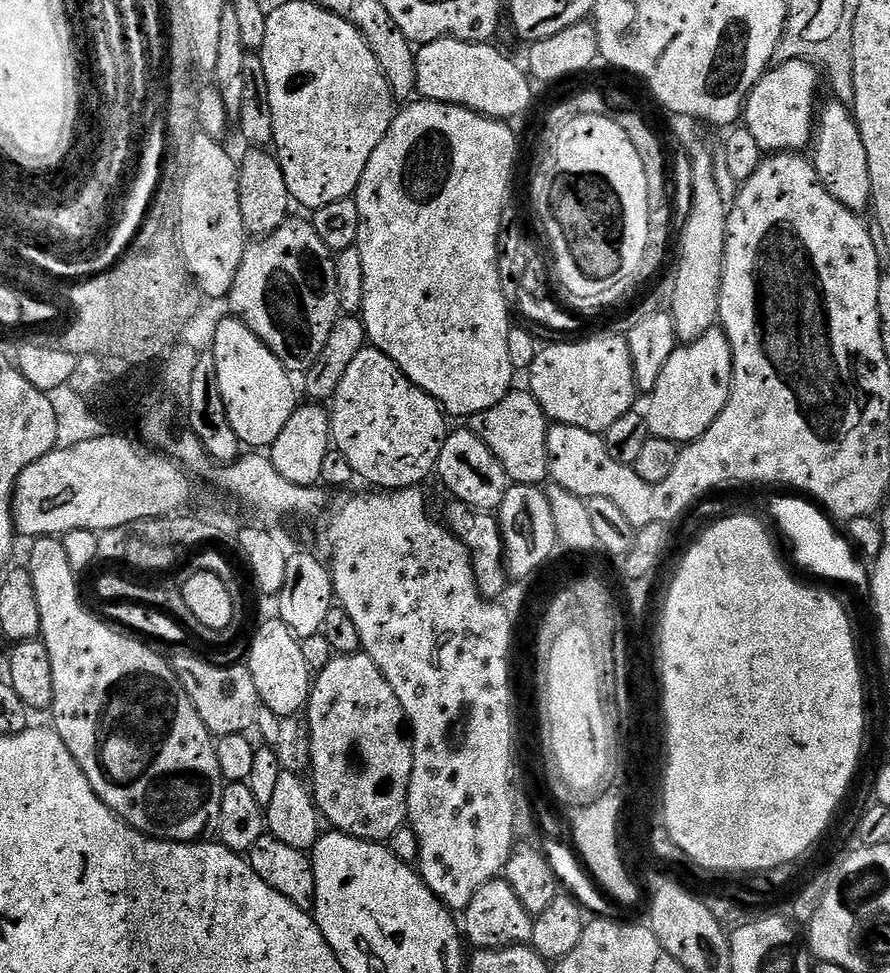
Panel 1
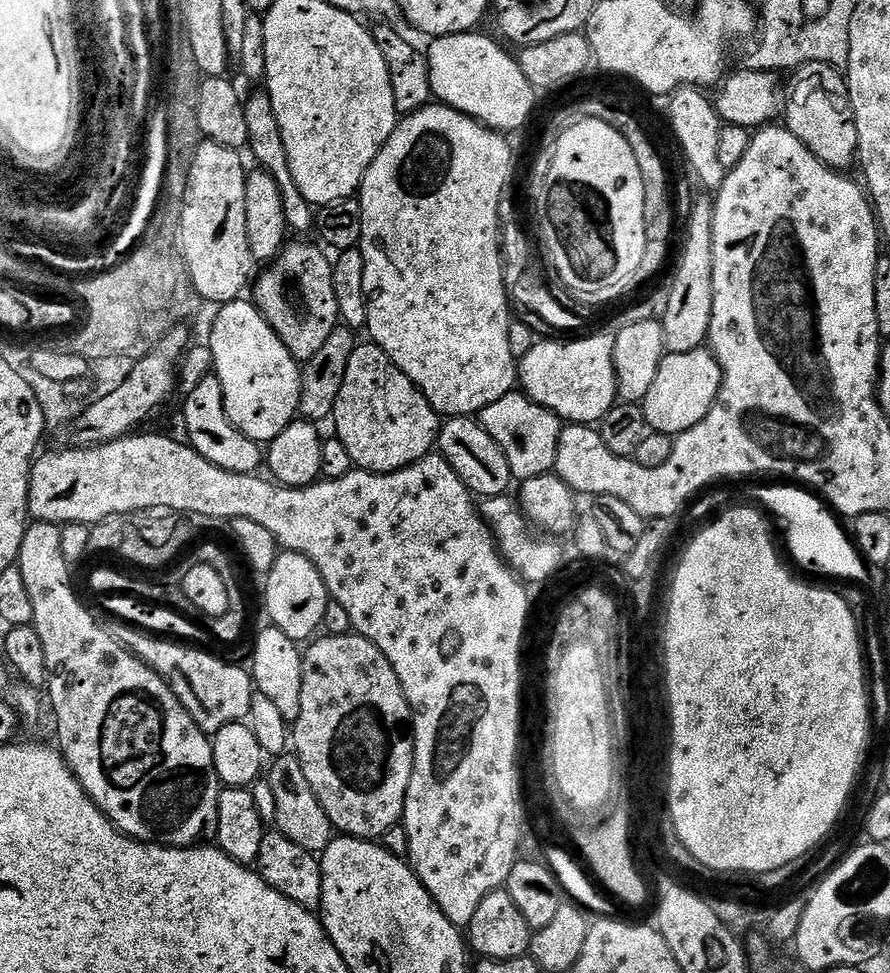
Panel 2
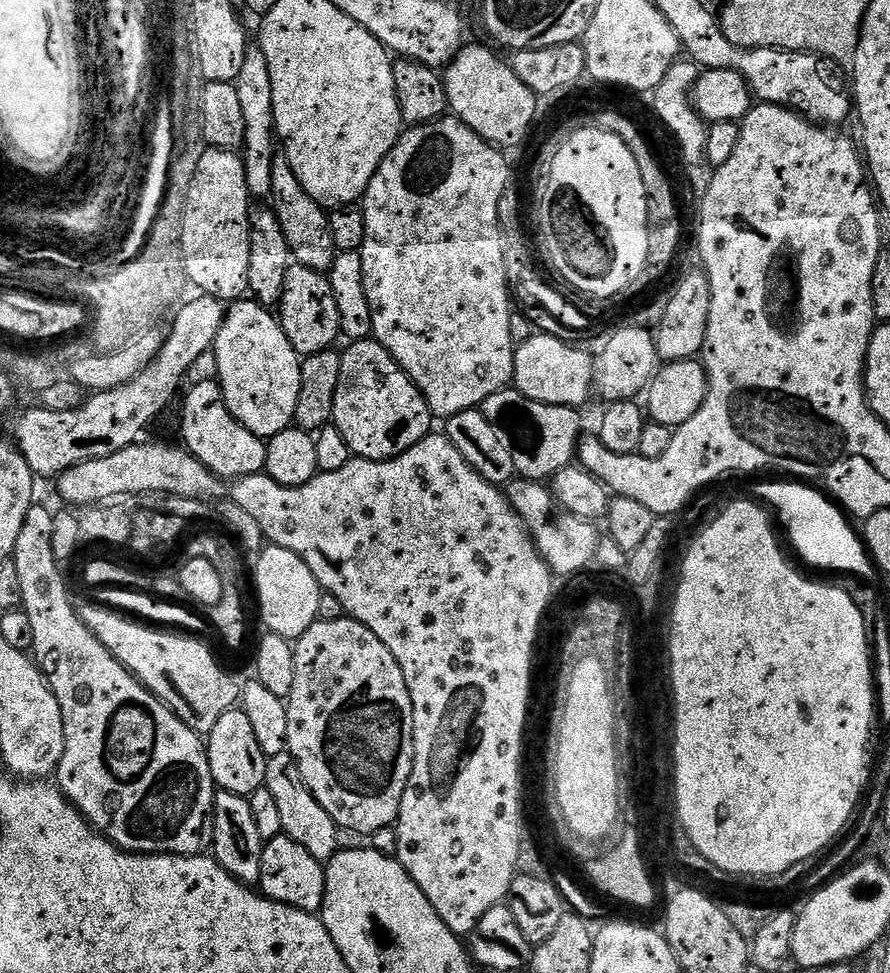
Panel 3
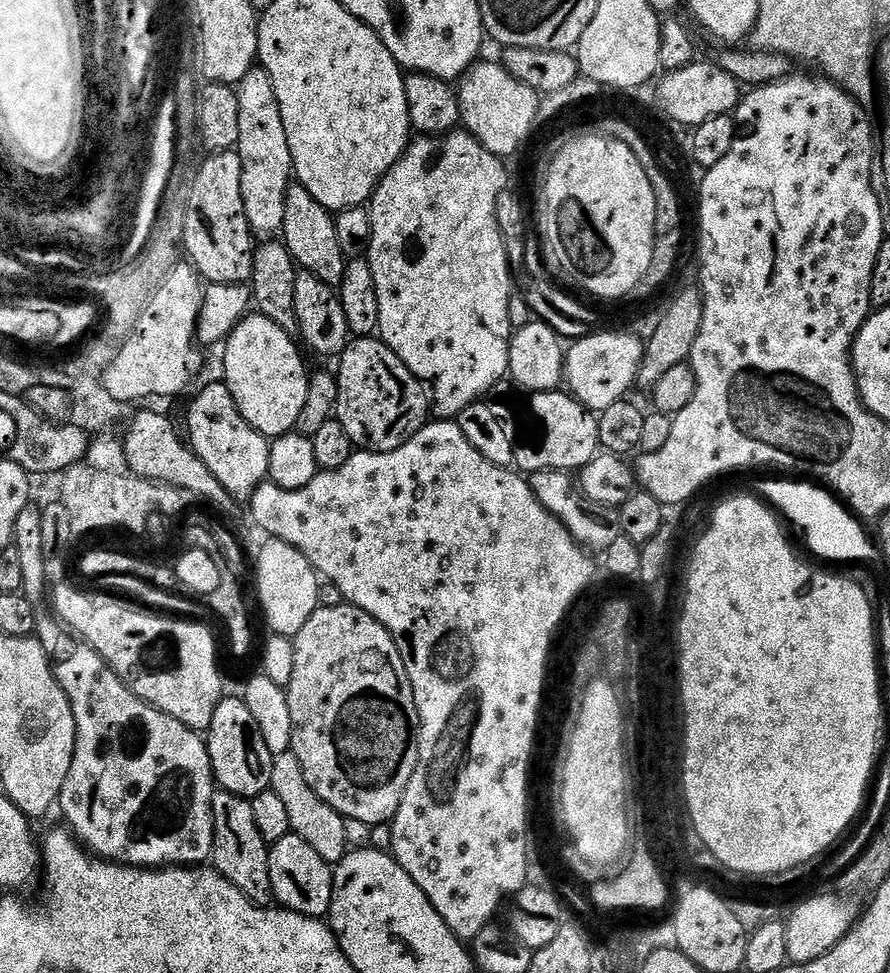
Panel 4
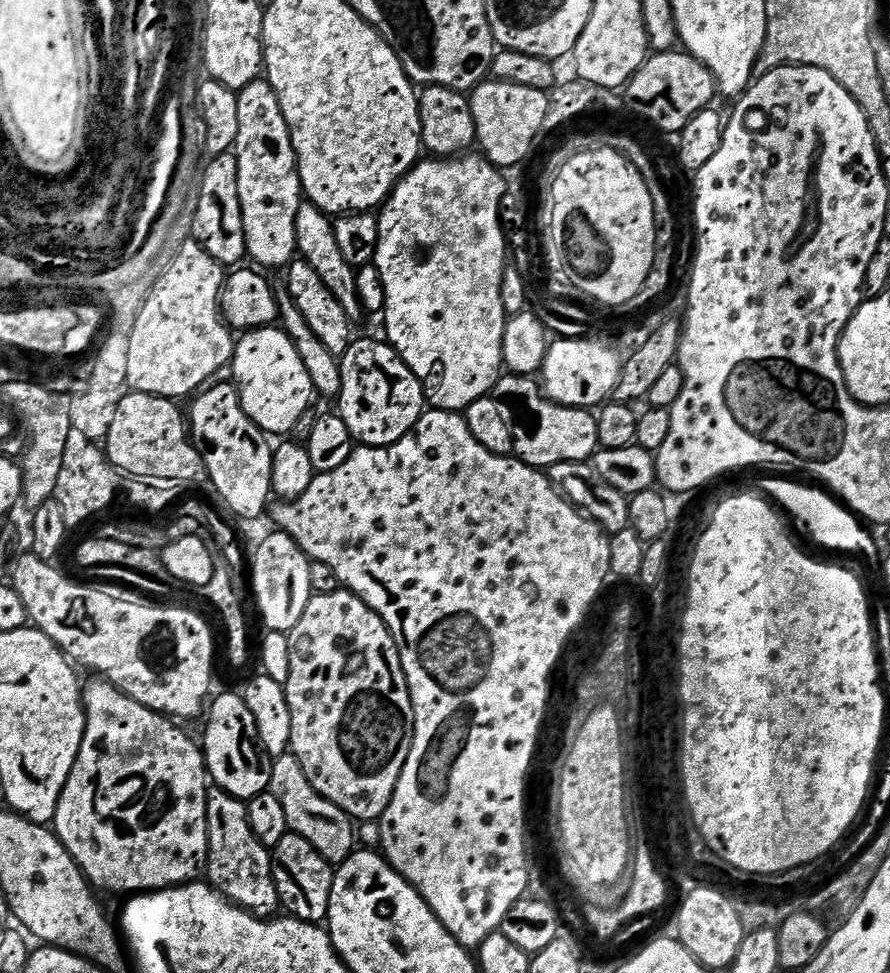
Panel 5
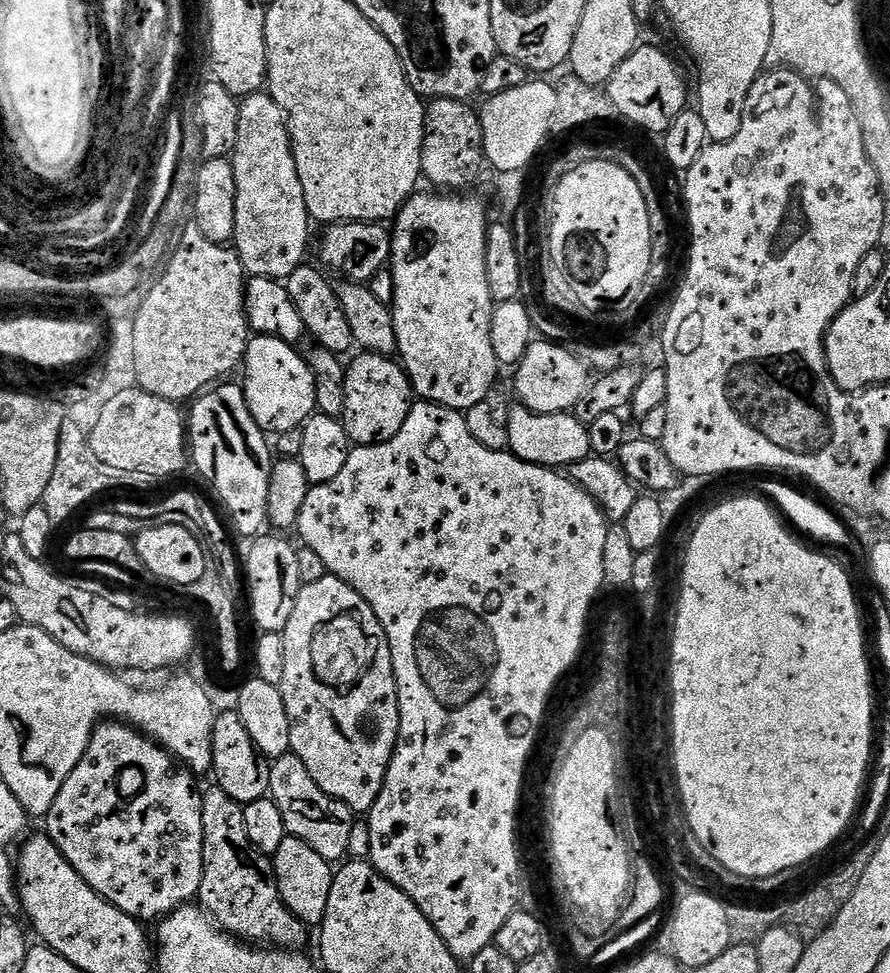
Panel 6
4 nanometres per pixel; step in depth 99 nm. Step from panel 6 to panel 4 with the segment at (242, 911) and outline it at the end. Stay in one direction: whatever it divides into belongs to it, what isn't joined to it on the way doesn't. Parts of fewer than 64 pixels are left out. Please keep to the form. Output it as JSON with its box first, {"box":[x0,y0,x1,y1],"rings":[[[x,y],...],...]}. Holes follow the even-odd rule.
{"box":[210,790,273,906],"rings":[[[217,790],[212,795],[212,817],[214,818],[214,846],[210,864],[231,882],[250,902],[261,906],[273,903],[270,886],[270,866],[268,865],[268,849],[270,845],[258,834],[258,826],[254,823],[254,810],[251,799],[236,796],[232,792]]]}

